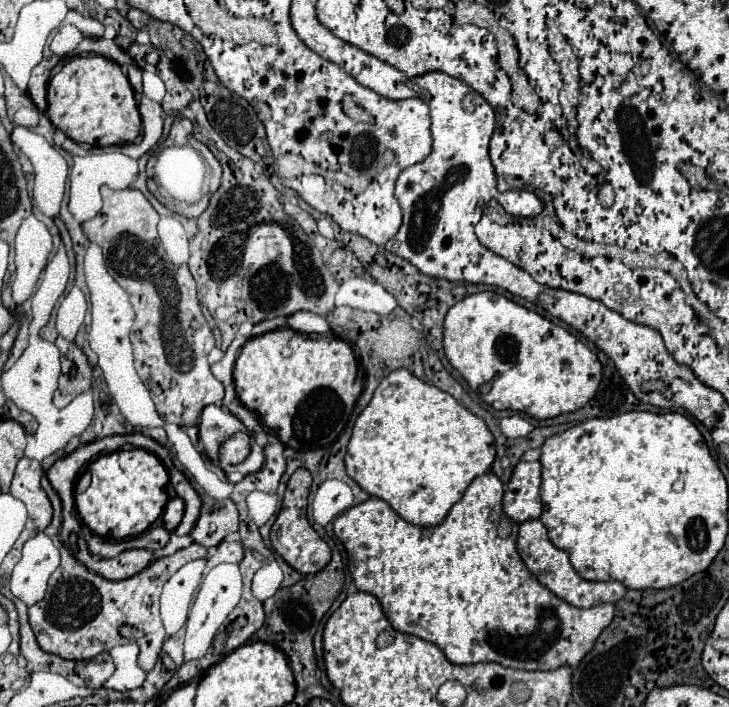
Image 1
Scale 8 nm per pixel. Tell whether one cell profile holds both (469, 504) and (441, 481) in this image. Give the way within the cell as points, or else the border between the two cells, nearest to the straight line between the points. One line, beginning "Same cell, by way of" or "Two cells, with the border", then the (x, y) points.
Two cells, with the border (433, 526), (444, 522), (452, 507), (462, 499), (466, 489), (468, 489), (470, 483), (476, 477), (491, 471)

